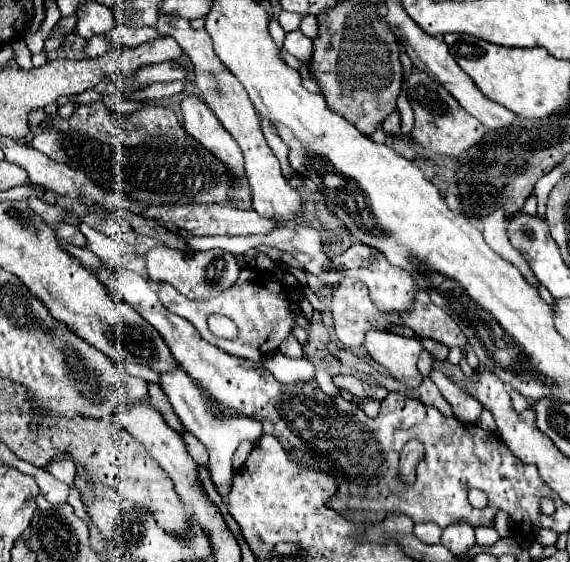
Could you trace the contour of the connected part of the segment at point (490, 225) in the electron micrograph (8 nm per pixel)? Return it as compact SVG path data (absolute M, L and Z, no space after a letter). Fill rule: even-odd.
M498 208L498 210L494 210L494 212L488 214L488 216L480 216L480 220L482 220L482 226L484 226L484 238L486 238L486 242L488 242L500 256L504 256L504 258L510 260L514 266L518 266L518 270L520 270L528 283L537 287L539 281L530 269L530 266L528 266L528 262L526 262L526 260L512 248L512 244L508 242L506 224L504 224L504 222L506 222L504 210Z

